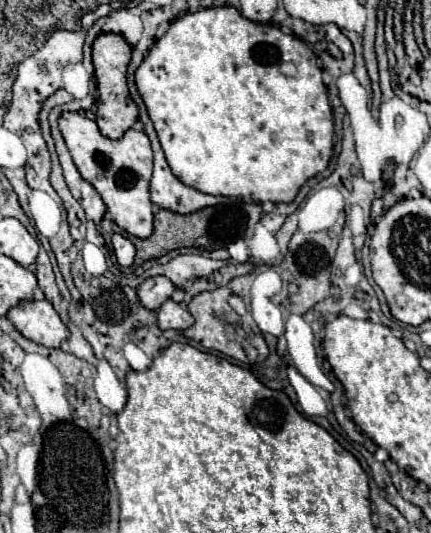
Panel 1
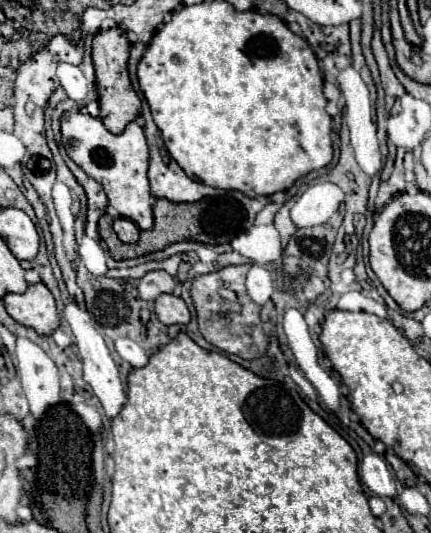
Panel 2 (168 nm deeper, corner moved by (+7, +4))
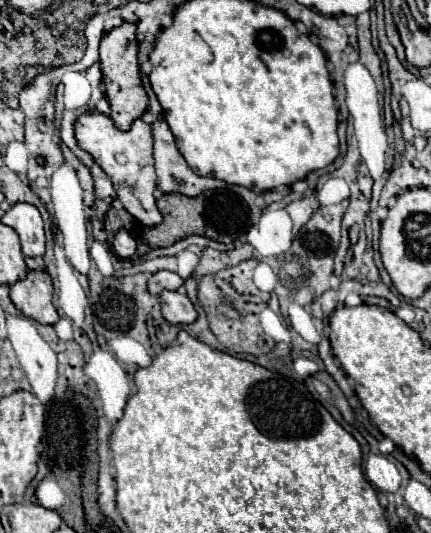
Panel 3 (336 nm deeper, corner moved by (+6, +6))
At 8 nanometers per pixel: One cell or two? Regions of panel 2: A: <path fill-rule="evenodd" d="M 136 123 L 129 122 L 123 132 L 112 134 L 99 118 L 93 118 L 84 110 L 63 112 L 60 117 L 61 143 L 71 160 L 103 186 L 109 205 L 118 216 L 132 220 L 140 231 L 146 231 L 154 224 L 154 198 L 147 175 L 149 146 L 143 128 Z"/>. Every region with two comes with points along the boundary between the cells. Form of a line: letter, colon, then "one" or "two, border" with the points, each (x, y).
A: one

